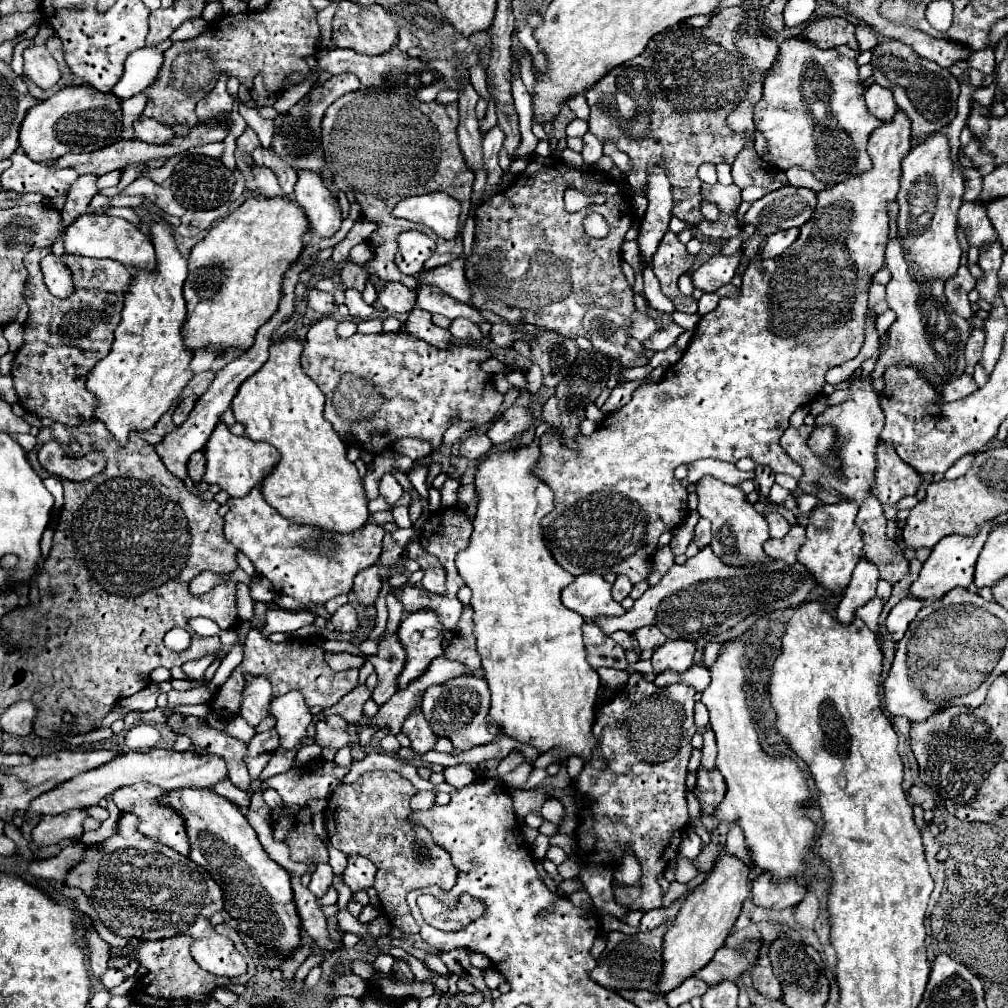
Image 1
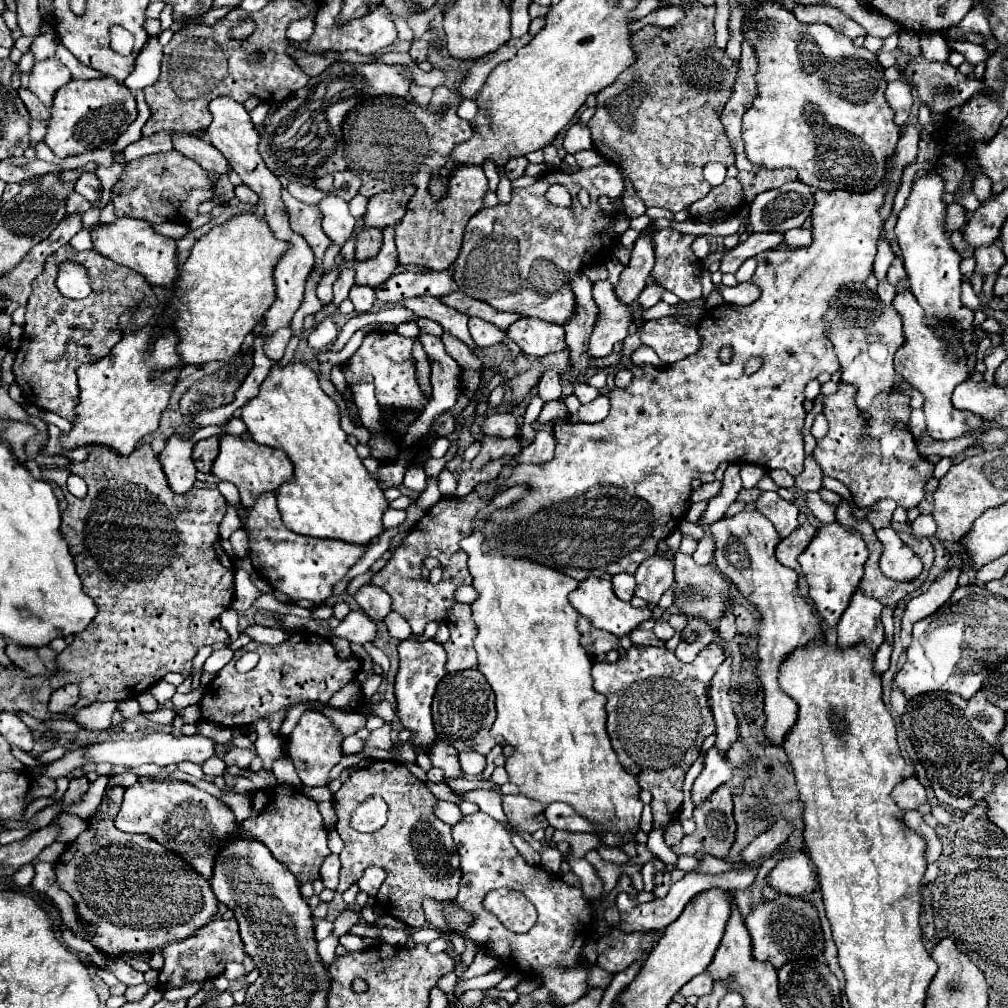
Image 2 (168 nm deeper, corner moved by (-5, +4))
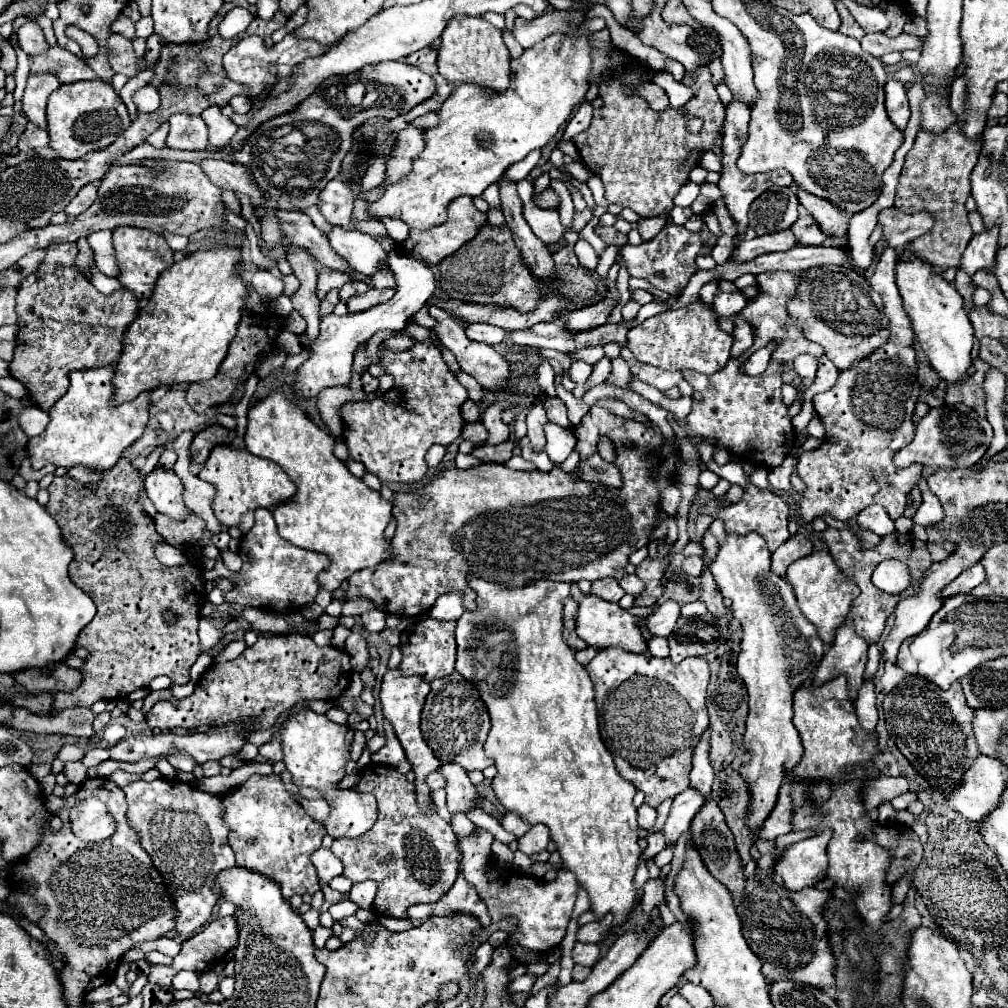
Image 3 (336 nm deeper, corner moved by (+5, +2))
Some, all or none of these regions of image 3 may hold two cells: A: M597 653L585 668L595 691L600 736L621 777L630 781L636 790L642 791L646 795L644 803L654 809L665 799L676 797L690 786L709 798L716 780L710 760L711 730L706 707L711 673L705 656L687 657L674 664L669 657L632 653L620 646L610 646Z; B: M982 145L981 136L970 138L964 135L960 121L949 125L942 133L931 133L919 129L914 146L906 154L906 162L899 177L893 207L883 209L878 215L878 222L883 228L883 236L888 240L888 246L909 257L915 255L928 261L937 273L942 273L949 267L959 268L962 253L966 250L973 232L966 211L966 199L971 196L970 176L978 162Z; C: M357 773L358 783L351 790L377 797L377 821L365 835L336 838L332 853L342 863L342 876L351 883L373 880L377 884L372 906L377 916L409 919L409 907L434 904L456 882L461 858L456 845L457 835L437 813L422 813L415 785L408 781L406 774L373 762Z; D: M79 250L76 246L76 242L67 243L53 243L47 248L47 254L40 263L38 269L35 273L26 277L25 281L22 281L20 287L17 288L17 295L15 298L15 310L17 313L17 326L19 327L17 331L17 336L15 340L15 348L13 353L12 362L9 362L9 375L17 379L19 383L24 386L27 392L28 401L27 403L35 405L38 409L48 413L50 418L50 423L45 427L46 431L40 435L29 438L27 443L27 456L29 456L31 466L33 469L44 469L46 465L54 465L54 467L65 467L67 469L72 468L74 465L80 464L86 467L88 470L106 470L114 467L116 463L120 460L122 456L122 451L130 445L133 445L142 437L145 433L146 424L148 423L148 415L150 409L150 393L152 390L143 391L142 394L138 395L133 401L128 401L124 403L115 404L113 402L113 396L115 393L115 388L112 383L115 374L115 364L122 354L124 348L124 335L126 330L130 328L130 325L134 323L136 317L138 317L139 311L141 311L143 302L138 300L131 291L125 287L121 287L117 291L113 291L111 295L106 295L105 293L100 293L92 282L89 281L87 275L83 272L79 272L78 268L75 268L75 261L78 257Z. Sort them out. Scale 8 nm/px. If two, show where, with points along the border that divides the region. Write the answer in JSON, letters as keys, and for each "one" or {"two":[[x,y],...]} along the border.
{"A":{"two":[[708,725],[701,733],[691,757],[691,769],[688,774],[691,785]]},"B":{"two":[[893,207],[909,213],[926,210],[934,219],[927,232],[914,238],[901,251]]},"C":"one","D":{"two":[[115,363],[73,369],[68,374],[67,390],[49,409],[48,413]]}}

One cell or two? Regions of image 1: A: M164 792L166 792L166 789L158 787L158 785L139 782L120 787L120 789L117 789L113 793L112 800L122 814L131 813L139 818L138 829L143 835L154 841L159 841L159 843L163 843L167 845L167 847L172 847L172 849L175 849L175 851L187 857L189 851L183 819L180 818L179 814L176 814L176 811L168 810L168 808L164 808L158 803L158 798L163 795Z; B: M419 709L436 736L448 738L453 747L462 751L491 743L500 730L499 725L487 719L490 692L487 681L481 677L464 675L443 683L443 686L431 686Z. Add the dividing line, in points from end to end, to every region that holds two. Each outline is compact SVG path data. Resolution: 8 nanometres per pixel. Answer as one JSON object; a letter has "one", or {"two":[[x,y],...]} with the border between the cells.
{"A":"one","B":"one"}

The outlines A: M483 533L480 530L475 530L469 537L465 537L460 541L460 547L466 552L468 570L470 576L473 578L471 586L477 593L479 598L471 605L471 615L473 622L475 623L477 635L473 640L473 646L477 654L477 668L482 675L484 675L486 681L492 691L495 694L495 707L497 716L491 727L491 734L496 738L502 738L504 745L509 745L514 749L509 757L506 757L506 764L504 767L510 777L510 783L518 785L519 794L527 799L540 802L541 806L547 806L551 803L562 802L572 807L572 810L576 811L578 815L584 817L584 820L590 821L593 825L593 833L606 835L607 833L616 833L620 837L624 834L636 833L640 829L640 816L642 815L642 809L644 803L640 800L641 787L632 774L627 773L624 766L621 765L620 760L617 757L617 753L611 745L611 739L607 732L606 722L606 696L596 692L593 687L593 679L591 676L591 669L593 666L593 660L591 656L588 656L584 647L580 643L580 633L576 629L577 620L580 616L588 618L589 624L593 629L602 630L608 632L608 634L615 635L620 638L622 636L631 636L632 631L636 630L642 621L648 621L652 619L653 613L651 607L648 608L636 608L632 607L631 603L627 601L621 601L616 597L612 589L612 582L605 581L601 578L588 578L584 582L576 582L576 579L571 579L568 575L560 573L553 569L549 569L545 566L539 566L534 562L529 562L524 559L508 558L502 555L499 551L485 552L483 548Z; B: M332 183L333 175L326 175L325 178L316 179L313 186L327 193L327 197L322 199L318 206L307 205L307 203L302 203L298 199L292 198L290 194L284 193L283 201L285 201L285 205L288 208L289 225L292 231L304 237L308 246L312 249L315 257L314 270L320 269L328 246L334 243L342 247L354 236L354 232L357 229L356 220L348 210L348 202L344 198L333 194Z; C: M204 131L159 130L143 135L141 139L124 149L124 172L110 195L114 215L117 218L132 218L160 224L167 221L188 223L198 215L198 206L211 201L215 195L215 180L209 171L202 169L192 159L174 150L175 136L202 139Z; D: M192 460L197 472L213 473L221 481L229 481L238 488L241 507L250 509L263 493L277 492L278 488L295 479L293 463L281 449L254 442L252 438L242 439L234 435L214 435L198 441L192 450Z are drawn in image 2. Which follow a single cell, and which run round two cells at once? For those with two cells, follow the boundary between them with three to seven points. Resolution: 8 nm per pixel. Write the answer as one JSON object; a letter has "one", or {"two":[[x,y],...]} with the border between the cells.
{"A":{"two":[[579,582],[567,599],[580,615]]},"B":{"two":[[318,206],[322,215],[322,230],[332,242]]},"C":{"two":[[173,149],[145,154],[138,158],[133,158],[125,164]]},"D":{"two":[[223,435],[219,439],[218,451],[211,464],[211,471]]}}

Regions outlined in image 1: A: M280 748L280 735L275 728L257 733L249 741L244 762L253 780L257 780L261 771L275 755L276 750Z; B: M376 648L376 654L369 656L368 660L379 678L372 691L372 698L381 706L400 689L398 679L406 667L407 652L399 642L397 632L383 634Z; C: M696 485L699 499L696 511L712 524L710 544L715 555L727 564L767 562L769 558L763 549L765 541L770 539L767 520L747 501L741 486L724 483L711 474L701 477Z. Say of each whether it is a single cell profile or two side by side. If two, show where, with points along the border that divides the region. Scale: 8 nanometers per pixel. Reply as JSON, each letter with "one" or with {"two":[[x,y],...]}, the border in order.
{"A":{"two":[[275,751],[268,750],[251,757],[246,757]]},"B":"one","C":"one"}

